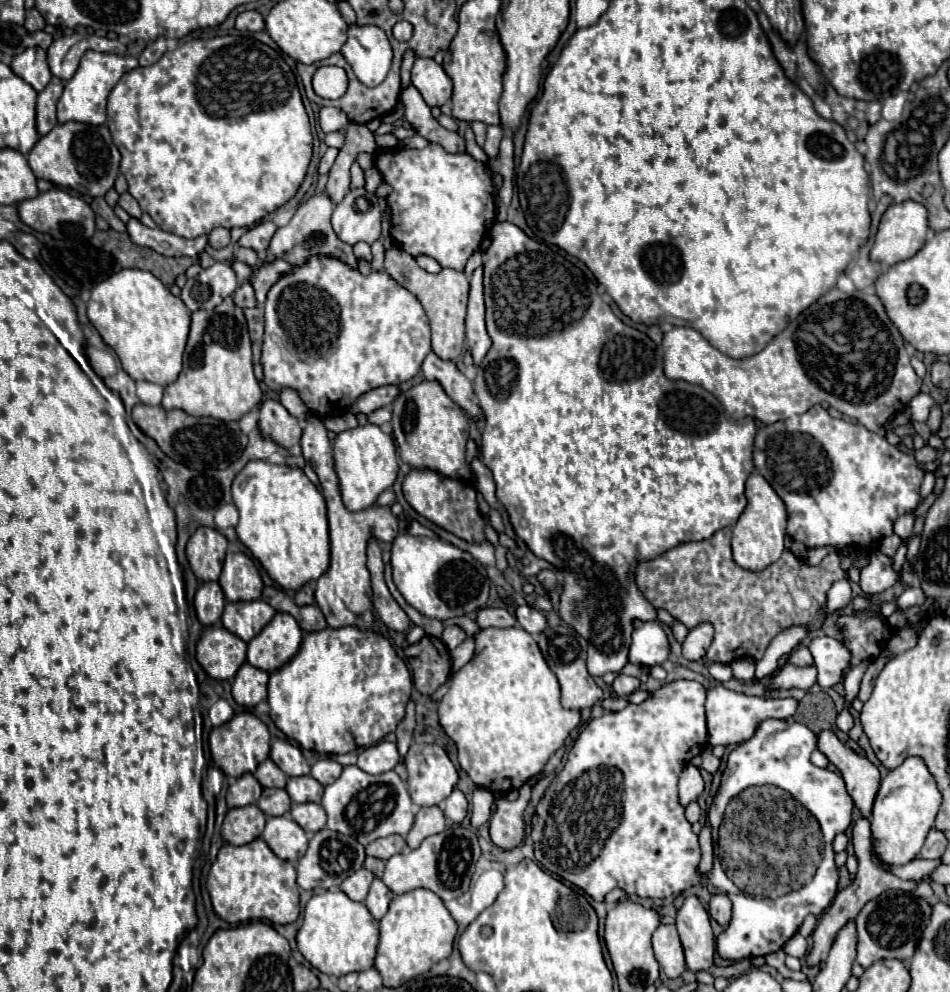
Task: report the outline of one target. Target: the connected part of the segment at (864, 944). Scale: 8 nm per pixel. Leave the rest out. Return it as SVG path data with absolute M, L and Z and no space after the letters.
M885 891L879 899L869 901L855 917L857 931L859 931L857 963L863 969L867 969L879 959L909 961L923 935L923 929L929 925L931 907L933 905L929 901L907 891Z

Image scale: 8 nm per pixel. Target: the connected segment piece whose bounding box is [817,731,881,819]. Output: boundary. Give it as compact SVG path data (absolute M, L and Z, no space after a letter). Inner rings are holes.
M821 731L817 747L833 765L837 765L853 805L859 809L861 817L869 819L881 781L879 769L867 757L857 755L845 743L841 743L833 731Z

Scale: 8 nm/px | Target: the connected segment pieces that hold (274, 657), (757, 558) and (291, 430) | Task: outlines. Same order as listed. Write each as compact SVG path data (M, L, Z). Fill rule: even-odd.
M277 613L247 645L247 661L267 673L277 671L297 651L303 631L289 613Z
M753 471L749 479L745 481L745 497L747 497L747 507L737 519L737 525L733 527L733 537L731 537L733 561L747 571L763 571L765 567L775 563L785 549L787 511L781 497L757 471Z
M263 401L259 405L259 427L261 433L283 447L293 447L301 439L299 421L279 403L279 401Z

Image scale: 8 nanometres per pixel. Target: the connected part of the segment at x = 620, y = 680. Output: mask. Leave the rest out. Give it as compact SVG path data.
M619 673L617 677L615 677L615 681L611 683L611 687L613 687L613 691L617 693L617 695L621 695L621 697L627 697L627 695L631 695L635 689L639 689L639 679L637 677L629 677L629 675L623 675L623 673Z

